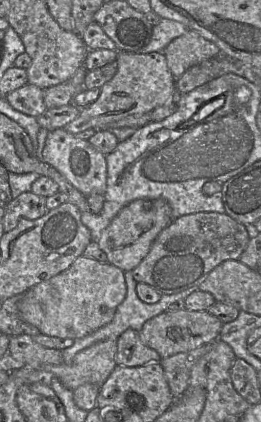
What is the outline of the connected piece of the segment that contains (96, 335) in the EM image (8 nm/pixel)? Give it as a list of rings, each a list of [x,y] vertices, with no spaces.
[[[126,271],[124,275],[127,288],[126,297],[117,306],[111,322],[83,338],[75,339],[70,347],[60,350],[63,363],[71,363],[79,351],[97,342],[108,339],[117,340],[127,329],[134,329],[139,332],[146,321],[165,312],[172,303],[184,301],[192,292],[198,290],[198,287],[191,287],[180,293],[162,295],[157,303],[148,304],[138,297],[137,282],[133,278],[132,272]]]

